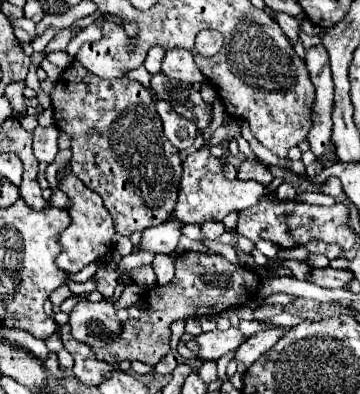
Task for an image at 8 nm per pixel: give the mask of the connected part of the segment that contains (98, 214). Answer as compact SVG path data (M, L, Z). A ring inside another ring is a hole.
M58 175L60 179L60 189L70 197L70 215L72 215L72 225L60 235L62 243L62 253L56 259L60 263L60 269L66 273L78 273L82 267L90 265L92 261L100 261L110 249L112 249L112 235L114 235L114 223L110 213L106 211L102 197L90 191L76 175Z

